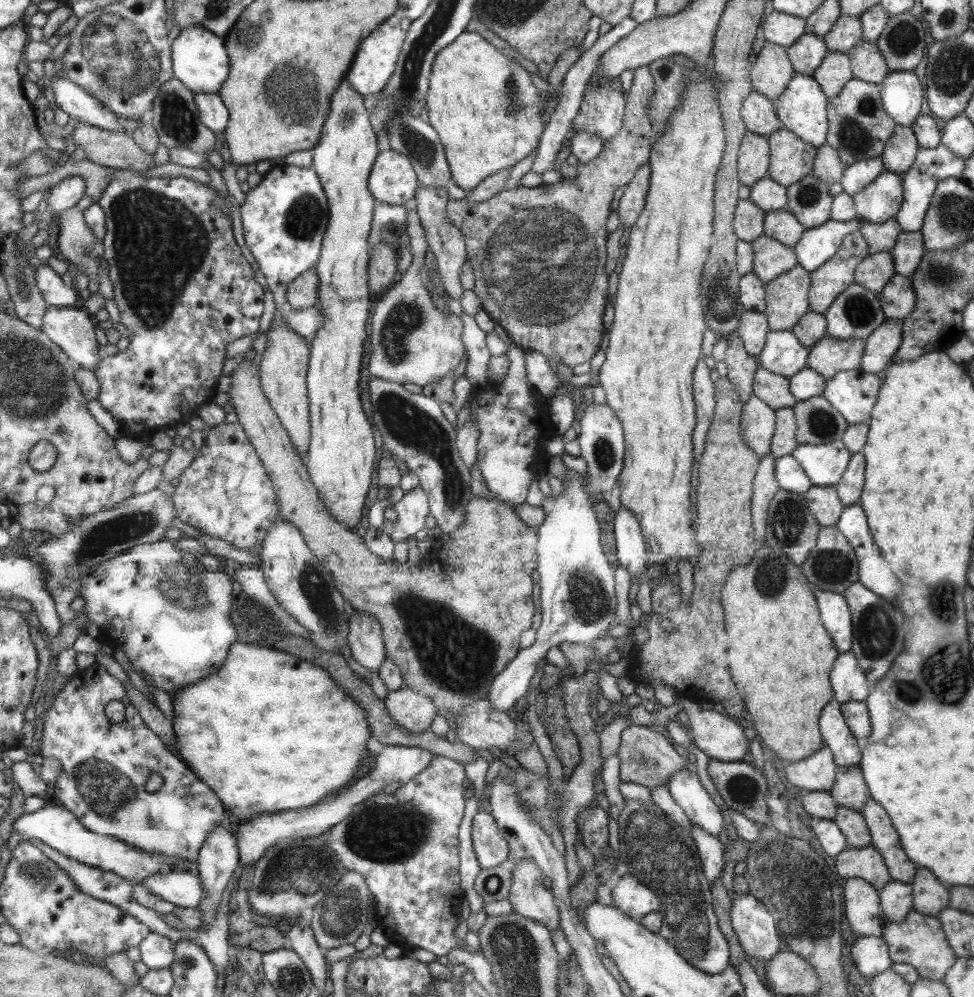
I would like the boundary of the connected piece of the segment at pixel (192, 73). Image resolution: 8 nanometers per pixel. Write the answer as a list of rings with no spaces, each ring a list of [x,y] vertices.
[[[202,26],[181,30],[173,44],[174,74],[193,94],[218,94],[229,76],[229,53],[225,39]]]

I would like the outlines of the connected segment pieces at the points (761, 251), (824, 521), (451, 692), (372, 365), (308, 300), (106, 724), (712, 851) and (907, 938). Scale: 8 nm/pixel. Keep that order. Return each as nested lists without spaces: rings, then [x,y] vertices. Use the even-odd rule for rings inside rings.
[[[763,235],[752,243],[756,258],[753,260],[753,273],[765,283],[777,279],[800,264],[796,252],[780,241]]]
[[[813,486],[804,495],[808,500],[810,510],[822,527],[835,527],[841,520],[841,514],[845,511],[844,505],[838,497],[835,487]]]
[[[250,354],[243,355],[238,368],[230,375],[230,390],[222,399],[232,404],[238,422],[248,434],[258,457],[264,462],[266,472],[276,488],[279,512],[284,519],[300,529],[305,543],[321,561],[322,567],[333,574],[337,589],[352,608],[355,611],[363,610],[381,624],[388,658],[401,669],[404,686],[428,696],[436,705],[438,716],[458,719],[465,706],[481,698],[489,698],[495,678],[522,650],[522,636],[534,628],[534,613],[538,612],[538,604],[534,604],[534,584],[538,584],[537,527],[530,527],[526,520],[522,520],[522,516],[518,516],[518,512],[496,499],[473,496],[458,528],[449,533],[433,535],[432,548],[420,558],[420,565],[426,564],[428,568],[409,567],[406,563],[383,560],[369,550],[363,537],[330,515],[309,476],[305,461],[294,449],[293,438],[289,436],[262,388],[260,366],[253,362]]]
[[[414,205],[408,210],[408,222],[406,223],[407,241],[411,247],[413,255],[412,265],[408,268],[405,275],[398,277],[393,287],[386,291],[374,305],[374,314],[370,321],[370,359],[366,372],[372,377],[383,378],[398,384],[404,385],[407,382],[425,387],[428,383],[435,383],[445,376],[447,372],[454,370],[464,356],[464,328],[465,324],[454,314],[443,314],[433,303],[432,296],[424,285],[422,270],[425,266],[426,252],[428,243],[426,234]]]
[[[316,266],[309,268],[289,284],[287,300],[292,309],[307,309],[319,300],[321,277],[316,270]]]
[[[94,659],[83,665],[77,676],[51,699],[44,717],[42,756],[57,758],[64,765],[54,796],[75,812],[82,824],[92,832],[115,836],[132,848],[163,854],[172,859],[181,858],[196,866],[207,838],[213,834],[213,830],[222,826],[225,807],[217,793],[204,784],[180,756],[176,758],[168,748],[162,748],[163,740],[149,726],[144,726],[141,714],[134,708],[125,690],[122,680],[114,676],[106,665]],[[114,700],[121,701],[126,709],[126,717],[120,724],[114,724],[106,714],[108,704]],[[153,774],[161,776],[163,781],[158,792],[150,793],[146,786]]]
[[[691,822],[691,832],[703,860],[703,871],[706,872],[707,879],[713,886],[713,882],[721,876],[725,866],[724,847],[717,836],[707,833],[695,822]]]
[[[910,912],[902,923],[886,923],[882,932],[886,945],[889,946],[889,956],[894,963],[912,965],[918,972],[919,979],[943,981],[950,968],[957,962],[957,956],[949,945],[941,922],[936,917]]]

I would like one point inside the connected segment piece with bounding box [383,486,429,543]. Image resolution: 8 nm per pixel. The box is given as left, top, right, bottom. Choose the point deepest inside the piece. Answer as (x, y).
(411, 512)

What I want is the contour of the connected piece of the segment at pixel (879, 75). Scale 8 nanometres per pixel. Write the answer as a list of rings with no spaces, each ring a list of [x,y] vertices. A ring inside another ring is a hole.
[[[864,42],[859,44],[850,50],[847,55],[852,58],[852,69],[855,78],[869,81],[879,86],[888,78],[889,67],[876,43]]]

